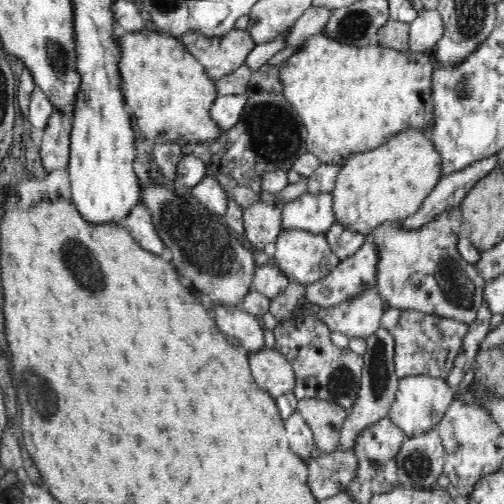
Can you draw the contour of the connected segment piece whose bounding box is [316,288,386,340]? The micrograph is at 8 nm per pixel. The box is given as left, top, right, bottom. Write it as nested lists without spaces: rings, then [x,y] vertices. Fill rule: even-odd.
[[[374,288],[366,289],[357,297],[352,297],[336,306],[320,308],[316,314],[332,332],[341,332],[349,339],[366,340],[379,329],[380,318],[385,309],[386,303],[379,291]]]

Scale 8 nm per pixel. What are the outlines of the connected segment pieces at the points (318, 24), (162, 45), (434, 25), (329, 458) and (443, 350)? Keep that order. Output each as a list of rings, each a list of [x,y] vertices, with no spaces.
[[[308,8],[304,15],[286,32],[286,36],[284,36],[286,47],[300,48],[304,39],[324,31],[331,17],[332,10],[330,8]]]
[[[158,30],[118,32],[114,40],[117,41],[117,70],[125,106],[134,114],[146,138],[158,143],[195,145],[210,142],[222,134],[222,129],[209,116],[210,107],[218,96],[215,81],[186,51],[182,41]]]
[[[437,9],[419,12],[416,21],[409,25],[409,52],[425,53],[437,45],[443,34],[444,22]]]
[[[340,448],[308,461],[308,487],[316,501],[322,501],[336,494],[345,493],[346,488],[359,477],[359,459],[354,448]]]
[[[417,310],[401,311],[398,323],[390,331],[395,338],[395,371],[398,378],[408,375],[432,375],[447,379],[455,368],[455,358],[462,351],[469,325],[452,318]]]

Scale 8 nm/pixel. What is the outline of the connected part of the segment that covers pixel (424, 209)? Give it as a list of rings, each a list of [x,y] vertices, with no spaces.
[[[496,154],[472,163],[459,171],[443,175],[435,189],[424,200],[423,205],[403,219],[405,228],[419,228],[447,207],[460,207],[468,191],[491,170],[499,168]]]

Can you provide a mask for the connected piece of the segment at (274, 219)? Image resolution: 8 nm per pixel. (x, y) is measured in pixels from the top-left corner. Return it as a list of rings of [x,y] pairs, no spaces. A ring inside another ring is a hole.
[[[260,200],[243,209],[243,227],[246,238],[254,249],[263,249],[266,244],[276,242],[281,232],[282,211],[276,204],[266,204]]]

